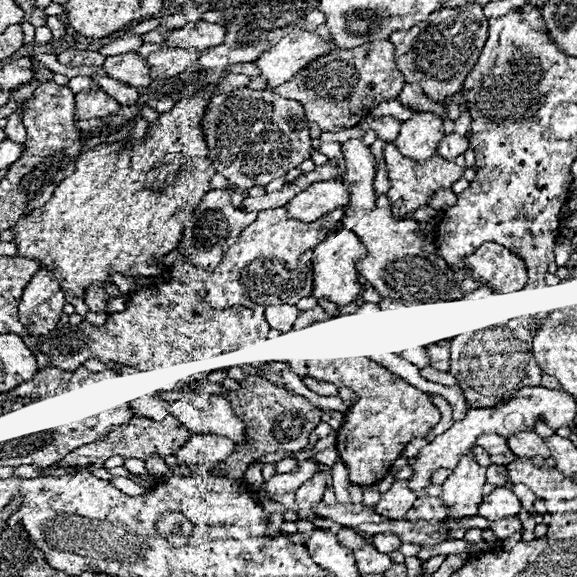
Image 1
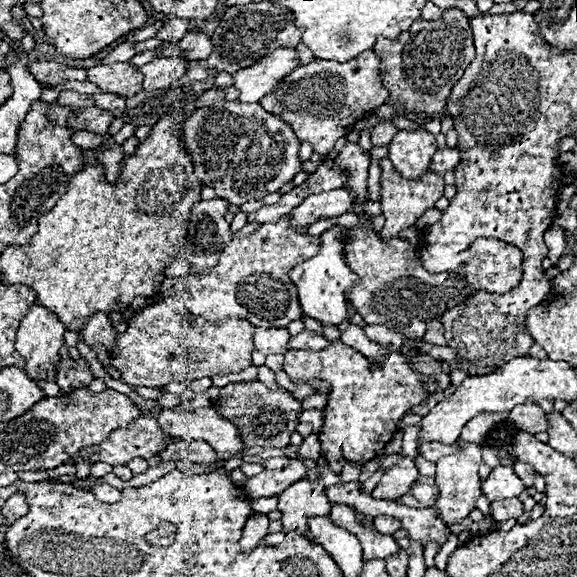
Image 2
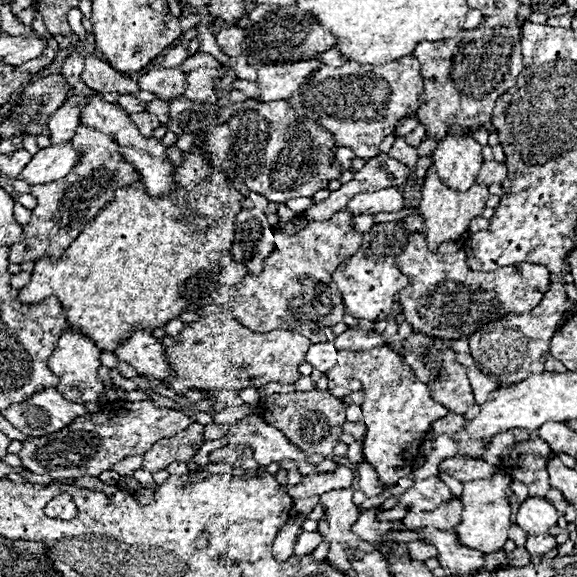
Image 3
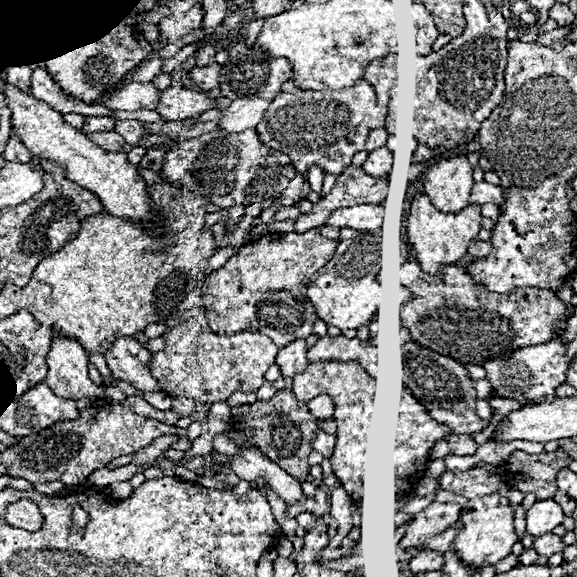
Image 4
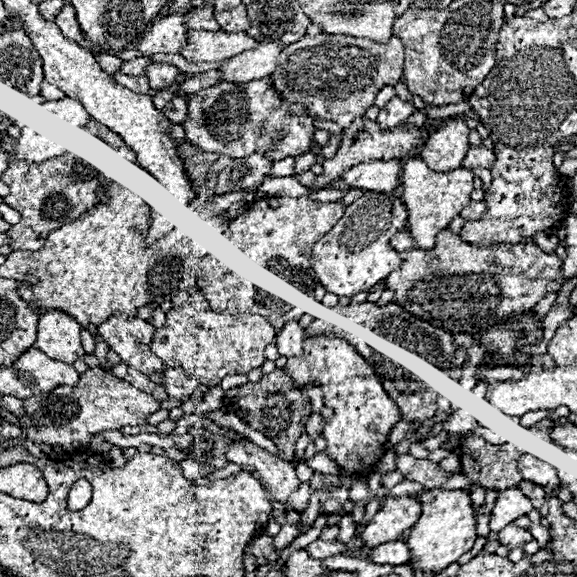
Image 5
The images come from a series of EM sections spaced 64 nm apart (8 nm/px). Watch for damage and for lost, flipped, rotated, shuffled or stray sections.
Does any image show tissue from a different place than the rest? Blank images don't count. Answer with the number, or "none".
none

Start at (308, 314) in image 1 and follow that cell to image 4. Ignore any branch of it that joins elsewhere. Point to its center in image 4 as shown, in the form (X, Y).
(441, 382)

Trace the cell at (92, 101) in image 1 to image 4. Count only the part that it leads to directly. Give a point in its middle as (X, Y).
(111, 142)

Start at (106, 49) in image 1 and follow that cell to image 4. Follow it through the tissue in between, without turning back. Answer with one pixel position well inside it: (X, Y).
(149, 72)

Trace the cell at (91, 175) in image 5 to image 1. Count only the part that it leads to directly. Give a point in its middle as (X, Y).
(53, 145)

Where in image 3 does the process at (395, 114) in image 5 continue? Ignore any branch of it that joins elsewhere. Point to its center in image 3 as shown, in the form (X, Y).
(402, 153)

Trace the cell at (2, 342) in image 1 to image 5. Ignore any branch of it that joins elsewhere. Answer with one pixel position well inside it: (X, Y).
(33, 372)

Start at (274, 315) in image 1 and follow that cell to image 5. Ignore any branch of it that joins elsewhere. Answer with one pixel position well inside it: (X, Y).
(289, 340)

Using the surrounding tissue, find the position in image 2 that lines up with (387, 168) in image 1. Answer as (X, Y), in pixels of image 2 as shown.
(377, 180)

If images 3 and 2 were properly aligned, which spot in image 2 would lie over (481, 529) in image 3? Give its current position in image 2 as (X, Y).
(453, 504)

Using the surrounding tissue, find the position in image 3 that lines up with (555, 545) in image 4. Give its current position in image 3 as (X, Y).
(549, 546)

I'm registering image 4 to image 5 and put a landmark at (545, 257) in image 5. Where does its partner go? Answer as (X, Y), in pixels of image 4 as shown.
(561, 299)

